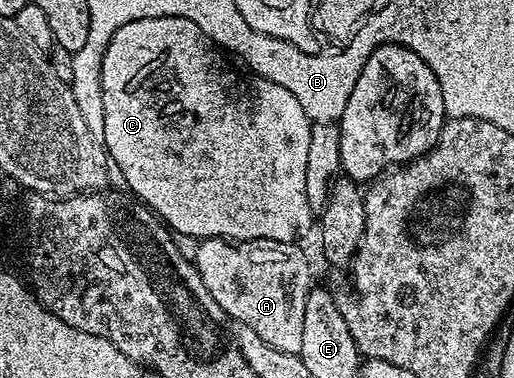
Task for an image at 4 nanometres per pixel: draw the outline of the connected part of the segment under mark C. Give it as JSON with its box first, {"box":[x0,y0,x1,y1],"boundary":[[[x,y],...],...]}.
{"box":[100,17,312,242],"boundary":[[[157,17],[157,18],[156,18],[156,19],[136,19],[136,20],[135,20],[135,21],[129,21],[129,22],[128,22],[128,23],[124,23],[124,27],[120,27],[120,31],[116,31],[116,35],[112,35],[112,39],[111,39],[111,40],[110,40],[110,42],[109,42],[109,43],[108,43],[108,47],[107,47],[107,48],[106,48],[106,50],[105,50],[105,51],[104,51],[104,55],[103,55],[103,56],[102,56],[102,78],[101,78],[101,79],[100,79],[100,87],[101,87],[101,88],[102,88],[102,95],[103,95],[103,97],[104,97],[104,135],[103,135],[103,136],[102,136],[102,137],[101,137],[101,138],[100,138],[100,141],[101,141],[101,144],[106,144],[106,149],[107,149],[107,151],[108,151],[108,152],[110,152],[110,157],[111,157],[111,158],[110,158],[110,157],[109,157],[109,160],[110,160],[110,161],[111,161],[111,162],[112,162],[112,165],[113,165],[113,161],[112,161],[112,160],[114,160],[114,165],[115,165],[115,167],[116,167],[116,168],[118,168],[118,169],[119,169],[119,171],[120,171],[120,172],[122,172],[122,177],[123,177],[123,179],[124,179],[124,180],[126,180],[126,185],[127,185],[127,186],[126,186],[126,185],[125,185],[125,188],[126,188],[126,189],[127,189],[127,190],[129,190],[129,192],[130,192],[130,193],[131,193],[131,194],[133,194],[133,196],[134,196],[134,197],[135,197],[135,198],[137,198],[137,200],[139,200],[139,201],[141,201],[141,202],[142,202],[142,204],[144,204],[144,205],[147,205],[147,207],[148,207],[148,208],[150,208],[150,209],[153,209],[153,210],[154,210],[154,212],[155,212],[155,213],[157,213],[157,214],[158,214],[158,216],[159,216],[159,218],[161,218],[161,220],[162,220],[162,221],[163,221],[163,222],[165,222],[165,224],[166,224],[166,225],[167,225],[167,226],[169,226],[169,228],[170,228],[170,229],[171,229],[171,230],[173,230],[173,232],[174,232],[174,233],[175,233],[175,234],[178,234],[178,233],[183,233],[183,235],[184,235],[184,236],[186,236],[186,237],[194,237],[194,238],[193,238],[193,239],[201,239],[201,238],[204,238],[204,237],[224,237],[224,238],[226,238],[226,240],[227,240],[227,241],[251,241],[251,240],[252,240],[252,239],[272,239],[272,240],[273,240],[273,241],[292,241],[292,242],[297,242],[297,241],[298,241],[298,240],[299,240],[299,239],[302,239],[302,238],[298,238],[298,237],[302,237],[302,236],[304,236],[304,235],[305,235],[305,233],[306,233],[306,232],[308,232],[308,231],[309,231],[309,229],[310,229],[310,218],[312,218],[312,212],[311,212],[311,210],[310,210],[310,207],[309,207],[309,203],[308,203],[308,198],[307,198],[307,192],[306,192],[306,191],[305,191],[305,171],[306,171],[306,170],[307,170],[307,162],[308,162],[308,149],[309,149],[309,139],[310,139],[310,131],[311,131],[311,126],[312,126],[312,122],[311,122],[311,119],[310,119],[310,118],[309,118],[309,117],[308,117],[308,115],[306,115],[306,114],[305,114],[305,113],[304,113],[304,110],[303,110],[303,108],[302,108],[302,107],[300,107],[300,104],[299,104],[299,100],[297,100],[297,99],[296,99],[296,98],[295,98],[295,96],[293,96],[293,95],[292,95],[292,94],[291,94],[291,92],[289,92],[289,91],[288,91],[288,90],[287,90],[287,88],[285,88],[285,87],[280,87],[280,84],[278,84],[278,83],[274,83],[274,82],[270,82],[270,81],[269,81],[269,80],[268,80],[268,79],[266,79],[266,78],[262,78],[262,77],[260,77],[260,76],[257,76],[257,75],[250,75],[250,76],[248,76],[248,77],[249,77],[249,78],[248,78],[248,79],[247,79],[247,81],[245,81],[245,79],[244,79],[244,78],[242,78],[242,77],[237,77],[237,75],[236,75],[236,74],[234,74],[234,73],[233,73],[233,71],[232,71],[232,70],[230,70],[230,69],[229,69],[229,67],[228,67],[228,66],[226,66],[226,61],[225,61],[225,59],[224,59],[224,58],[222,58],[222,57],[221,57],[221,56],[222,56],[222,57],[224,57],[224,58],[226,58],[226,57],[225,57],[225,56],[223,56],[223,54],[222,54],[222,53],[221,53],[221,52],[219,52],[219,50],[218,50],[218,49],[217,49],[217,48],[216,48],[216,46],[215,46],[215,44],[214,44],[214,42],[213,42],[213,41],[211,41],[211,40],[210,40],[210,38],[209,38],[209,37],[206,37],[206,36],[205,36],[205,35],[204,35],[204,31],[200,31],[200,27],[196,27],[196,23],[192,23],[192,22],[191,22],[191,21],[189,21],[189,20],[188,20],[188,19],[184,19],[184,18],[183,18],[183,17]]]}

